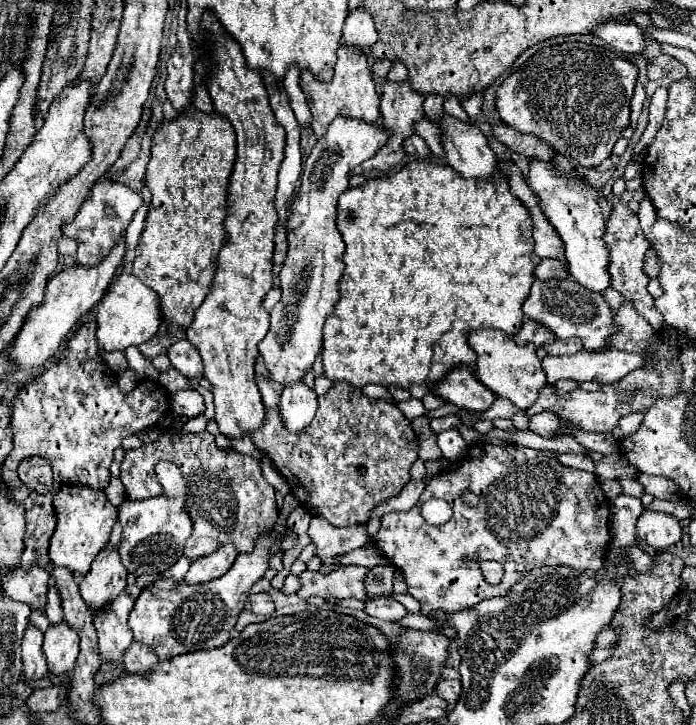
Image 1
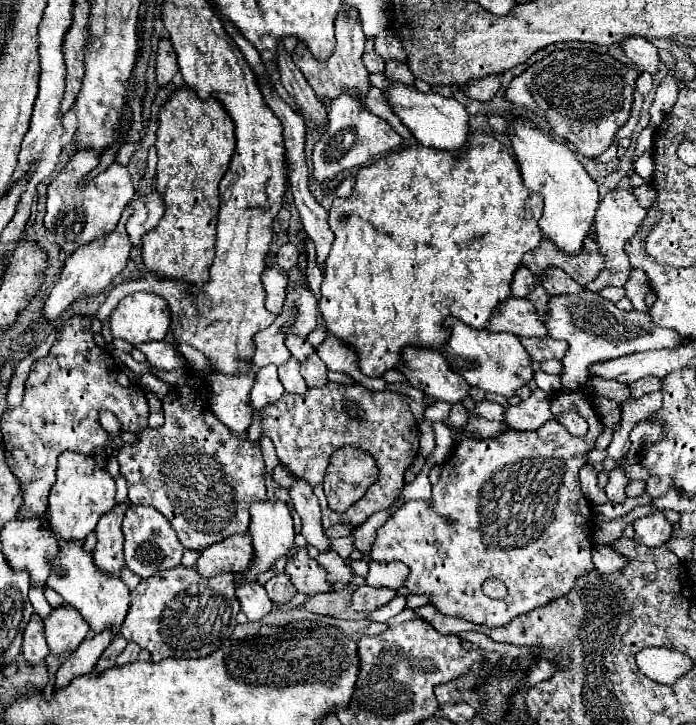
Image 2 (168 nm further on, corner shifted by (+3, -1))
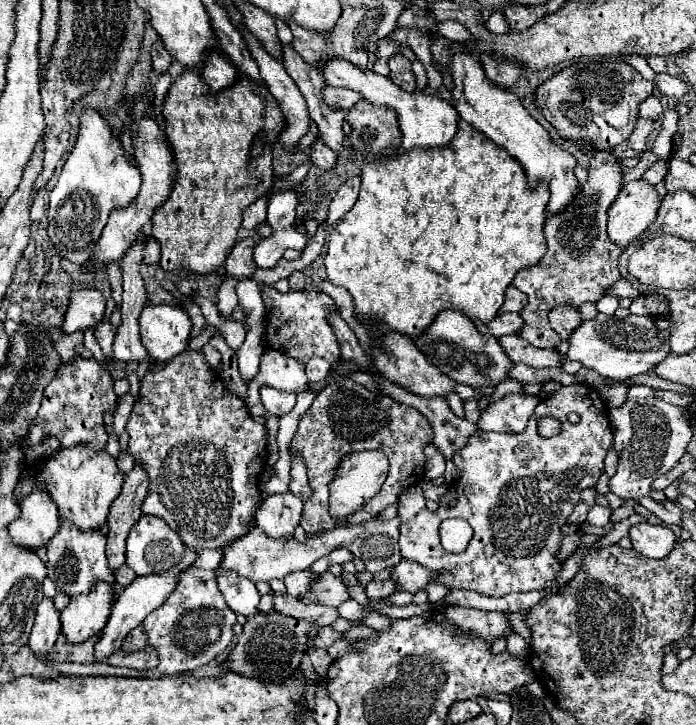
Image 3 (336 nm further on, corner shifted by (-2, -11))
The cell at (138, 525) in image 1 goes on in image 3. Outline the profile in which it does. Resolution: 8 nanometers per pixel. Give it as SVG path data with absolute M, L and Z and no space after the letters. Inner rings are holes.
M141 516L127 538L127 566L137 576L163 574L175 568L183 558L183 542L163 520Z

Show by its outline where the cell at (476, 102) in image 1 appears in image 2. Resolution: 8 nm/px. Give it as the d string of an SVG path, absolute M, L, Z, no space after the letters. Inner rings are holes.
M492 74L490 78L480 78L474 82L468 82L464 88L464 94L470 100L480 100L480 102L488 102L494 98L494 94L500 88L500 74Z

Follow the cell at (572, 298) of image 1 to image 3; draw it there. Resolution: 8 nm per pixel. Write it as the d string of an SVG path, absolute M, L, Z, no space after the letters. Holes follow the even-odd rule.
M597 314L591 320L583 320L569 338L569 352L567 358L573 362L581 362L583 368L595 370L601 376L615 378L615 380L627 380L635 374L647 372L651 366L655 366L663 356L669 352L669 332L659 330L655 326L655 320L651 316L627 316L623 320L609 316L609 314Z

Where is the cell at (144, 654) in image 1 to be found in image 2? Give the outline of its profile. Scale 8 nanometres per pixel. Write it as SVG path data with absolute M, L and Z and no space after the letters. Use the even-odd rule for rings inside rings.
M128 642L128 648L118 656L118 666L124 666L124 664L136 662L136 660L148 660L148 652L144 652L138 644Z

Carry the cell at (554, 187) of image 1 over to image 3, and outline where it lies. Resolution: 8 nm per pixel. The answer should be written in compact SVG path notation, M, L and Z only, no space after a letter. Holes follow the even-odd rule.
M453 46L453 62L451 62L451 76L455 82L453 90L453 106L457 108L459 116L487 134L489 140L503 146L523 168L527 174L527 180L531 188L537 188L539 184L547 184L551 192L551 200L547 204L547 216L555 216L559 212L565 212L565 208L575 200L579 194L579 180L575 176L577 160L571 152L557 146L549 132L521 106L519 98L513 96L505 88L495 88L485 76L481 64L463 52L463 46Z

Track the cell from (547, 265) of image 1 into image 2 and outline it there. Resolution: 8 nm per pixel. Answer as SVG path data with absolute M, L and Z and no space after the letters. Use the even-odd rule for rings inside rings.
M520 266L512 278L512 296L516 298L524 298L526 294L530 294L534 290L534 274L530 270L524 270L524 266Z

